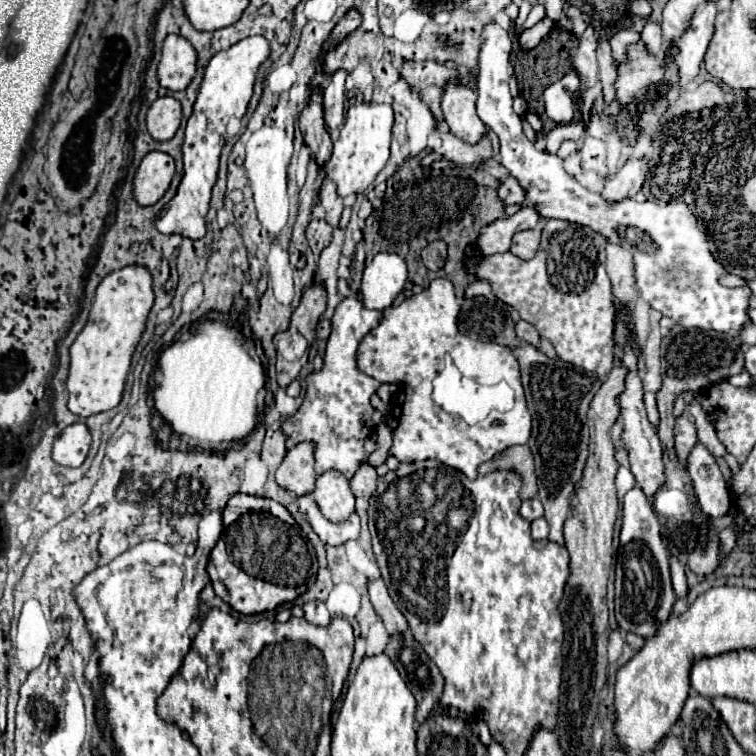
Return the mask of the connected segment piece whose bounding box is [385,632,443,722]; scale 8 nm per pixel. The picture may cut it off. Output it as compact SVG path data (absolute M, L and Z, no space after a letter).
M401 632L401 634L393 634L389 636L389 642L387 642L387 648L385 648L385 654L395 660L395 668L399 670L399 674L403 676L405 684L411 688L415 700L417 700L417 722L423 722L439 704L439 696L443 692L443 678L435 666L435 662L423 652L421 644L413 638L411 632Z

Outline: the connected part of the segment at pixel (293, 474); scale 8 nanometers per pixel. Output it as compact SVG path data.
M303 442L287 450L279 470L277 470L277 484L285 490L293 490L297 496L313 492L315 484L315 444Z

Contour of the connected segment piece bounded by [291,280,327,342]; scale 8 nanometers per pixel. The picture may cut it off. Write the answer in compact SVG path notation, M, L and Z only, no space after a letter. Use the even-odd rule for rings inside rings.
M313 282L305 288L299 306L293 310L291 316L291 330L301 332L307 342L315 340L315 328L317 322L321 318L321 314L325 312L325 304L327 304L327 292L325 286L321 282Z

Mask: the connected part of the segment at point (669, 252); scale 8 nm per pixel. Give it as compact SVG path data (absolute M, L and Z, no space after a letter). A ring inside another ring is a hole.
M489 24L483 30L483 46L479 54L477 74L477 114L485 126L489 126L501 142L501 164L525 190L525 202L531 208L539 208L539 216L545 220L567 220L579 226L589 226L595 232L607 236L607 240L621 244L633 252L637 290L641 298L663 316L677 320L685 328L739 332L747 322L749 288L725 288L717 280L727 274L725 268L715 262L709 252L707 236L697 228L697 220L687 204L669 202L635 202L633 198L619 204L607 204L599 194L585 190L575 178L571 178L561 166L563 160L549 152L539 152L523 134L521 118L513 112L513 98L509 94L511 78L511 40L503 28Z

